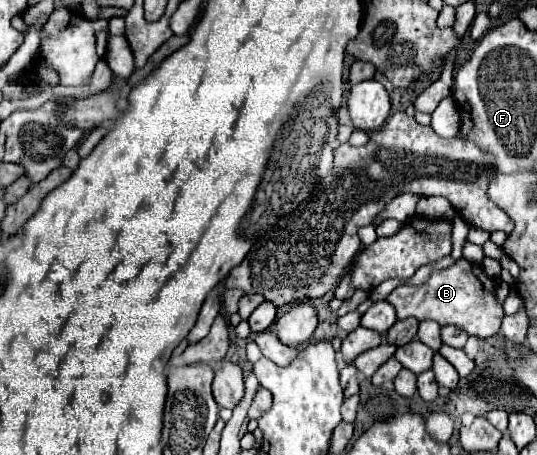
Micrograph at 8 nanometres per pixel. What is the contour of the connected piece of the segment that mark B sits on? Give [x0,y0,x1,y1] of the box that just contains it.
[387,258,503,338]

